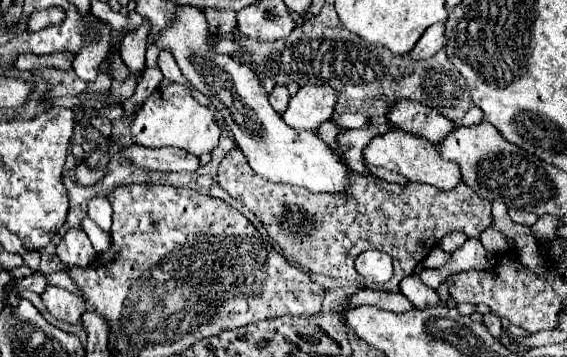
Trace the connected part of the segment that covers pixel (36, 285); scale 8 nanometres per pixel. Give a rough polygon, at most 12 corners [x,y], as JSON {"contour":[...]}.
{"contour":[[38,273],[18,279],[20,289],[32,289],[36,293],[44,293],[48,281]]}

